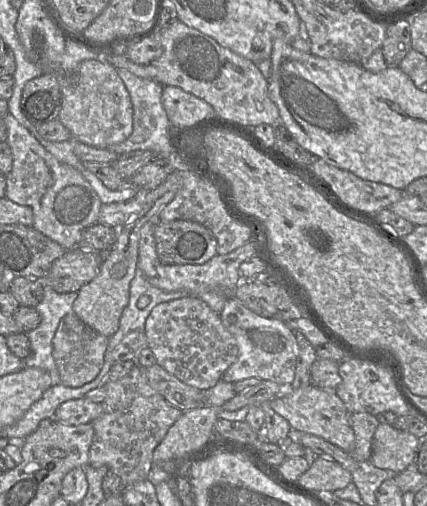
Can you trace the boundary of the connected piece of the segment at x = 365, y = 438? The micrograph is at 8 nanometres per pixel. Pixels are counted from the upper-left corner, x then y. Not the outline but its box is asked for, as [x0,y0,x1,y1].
[349,412,380,462]

